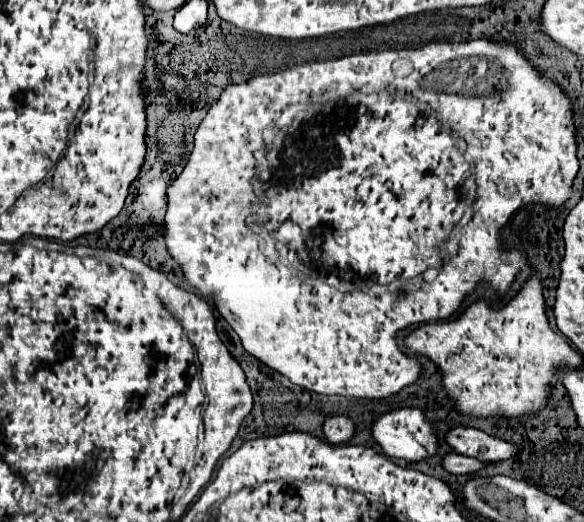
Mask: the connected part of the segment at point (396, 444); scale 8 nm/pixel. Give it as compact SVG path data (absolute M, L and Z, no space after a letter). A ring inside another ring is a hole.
M406 406L392 408L374 420L370 430L372 430L372 438L380 444L384 454L392 458L404 458L408 462L418 462L426 456L432 456L438 446L438 438L434 434L432 424L426 422L424 414L418 408L406 408Z

